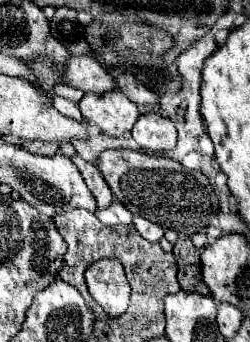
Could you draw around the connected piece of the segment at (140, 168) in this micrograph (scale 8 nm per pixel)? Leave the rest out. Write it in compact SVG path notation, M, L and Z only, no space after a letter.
M104 150L98 158L100 172L112 194L126 204L132 214L138 214L164 230L176 230L180 236L206 232L212 216L220 212L220 200L206 174L186 170L180 162L134 150Z

